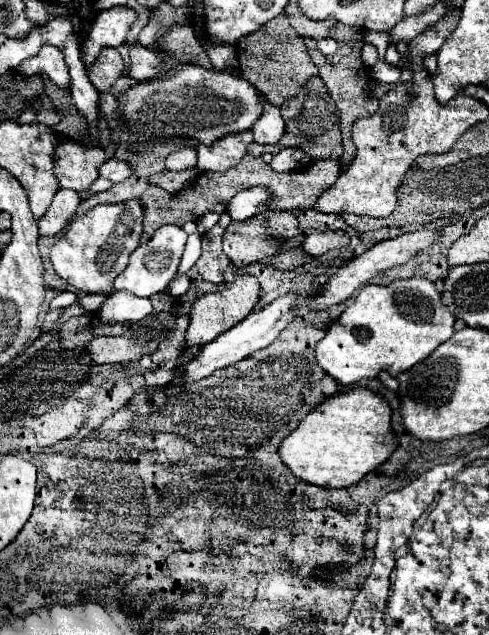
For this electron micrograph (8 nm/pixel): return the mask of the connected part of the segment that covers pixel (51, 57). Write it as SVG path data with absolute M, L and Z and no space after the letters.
M43 44L39 54L21 62L17 70L25 76L35 76L35 74L49 76L61 90L71 88L71 76L69 76L69 66L65 64L65 54L61 52L61 48L53 44Z

